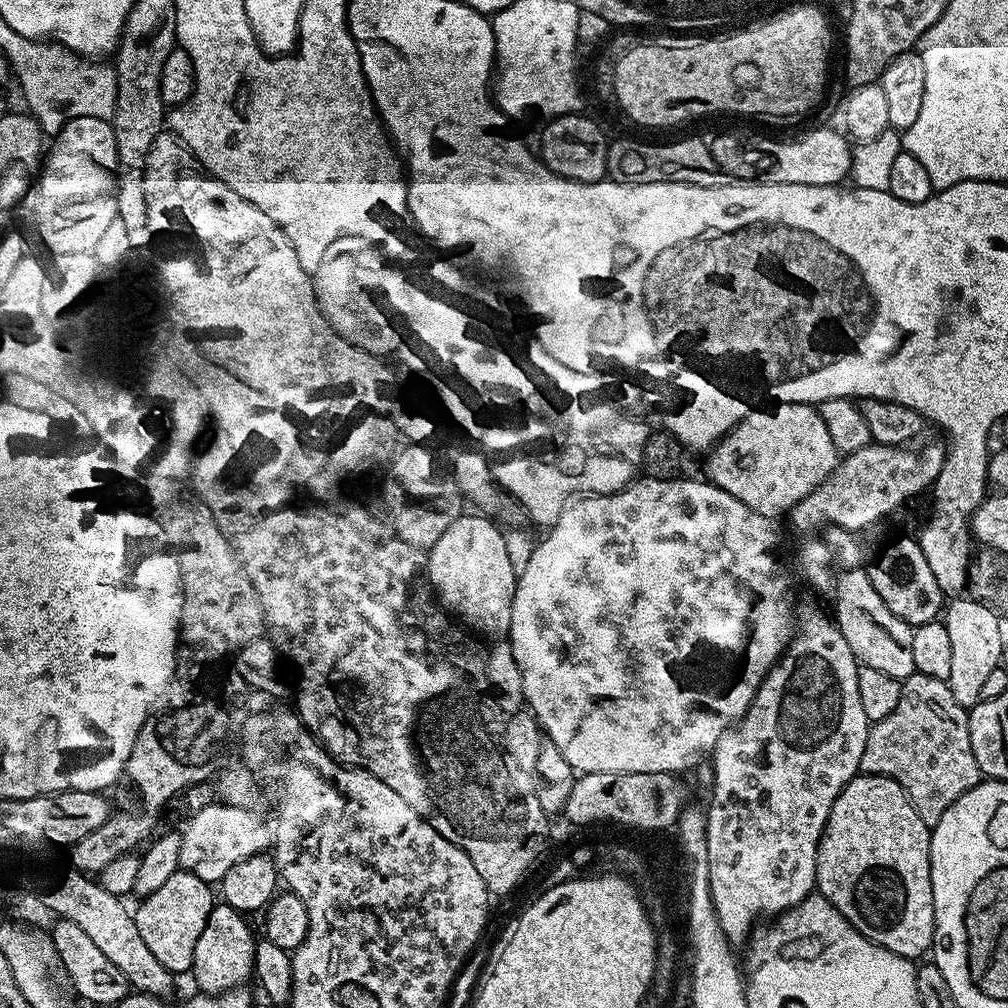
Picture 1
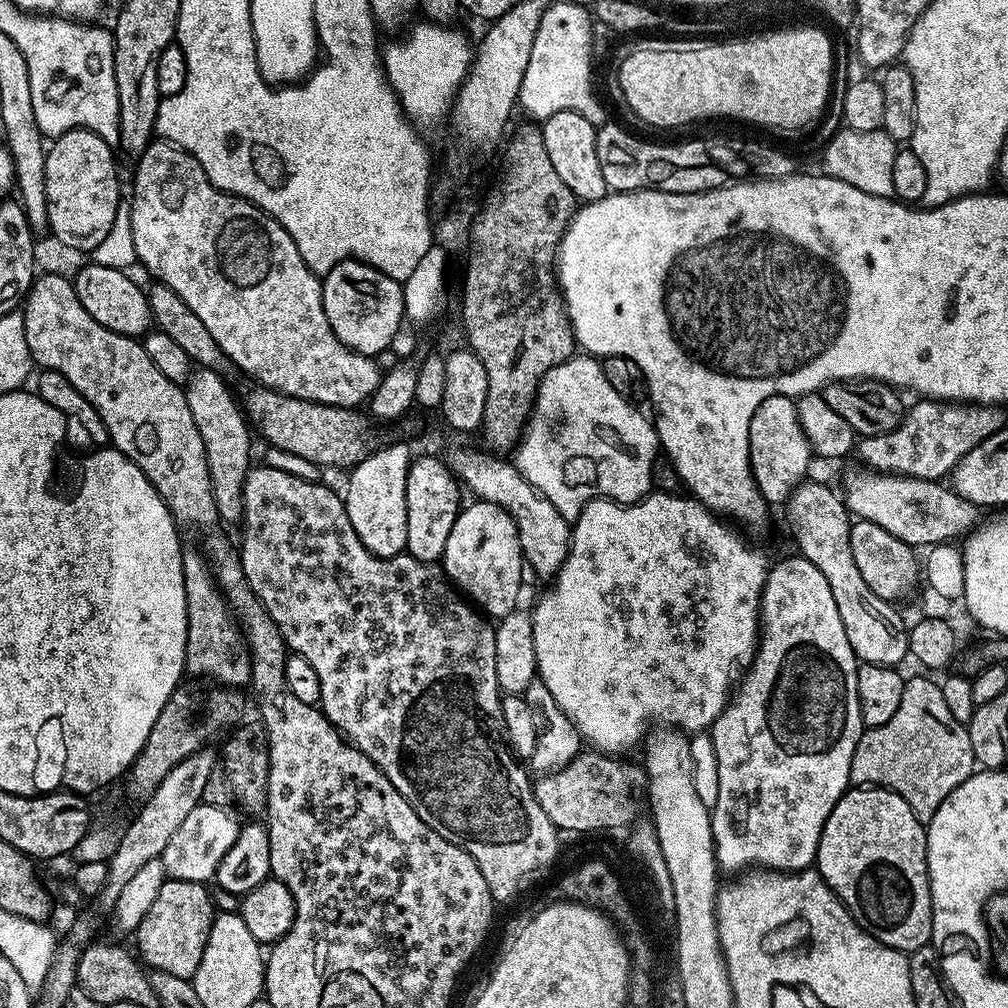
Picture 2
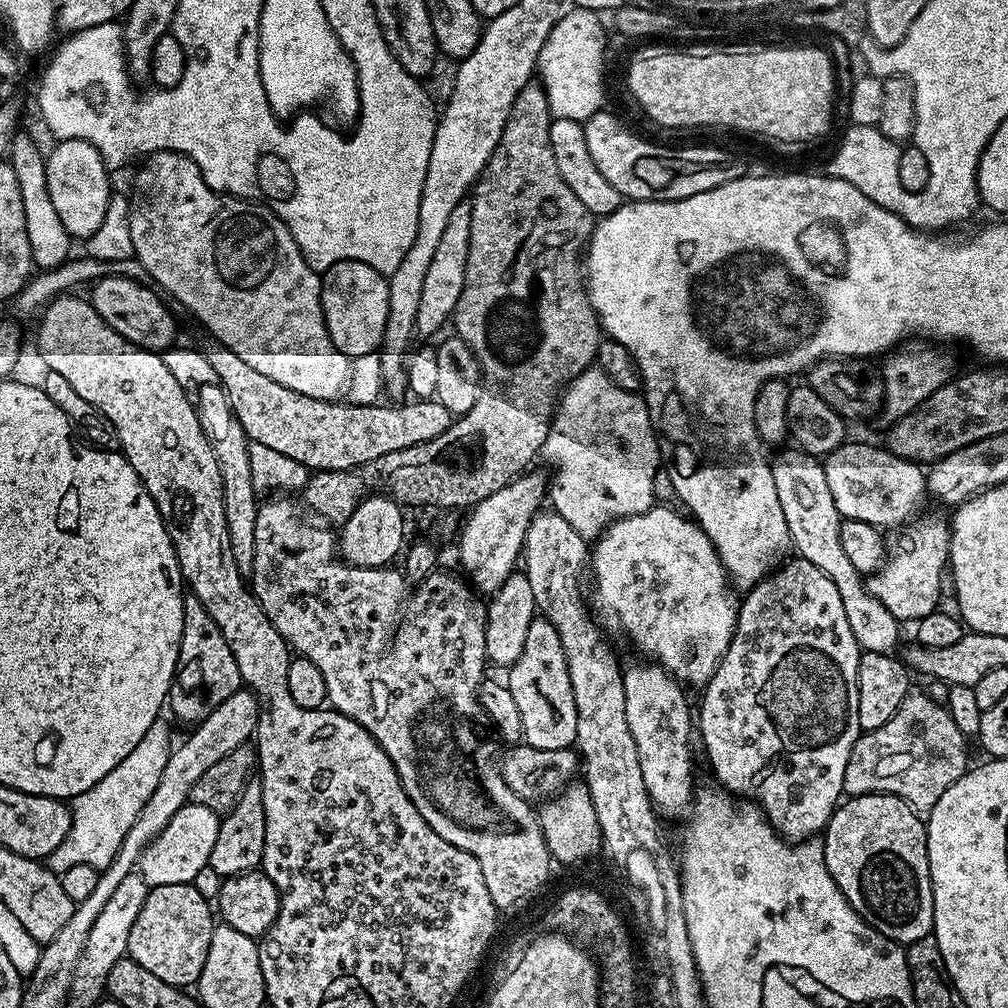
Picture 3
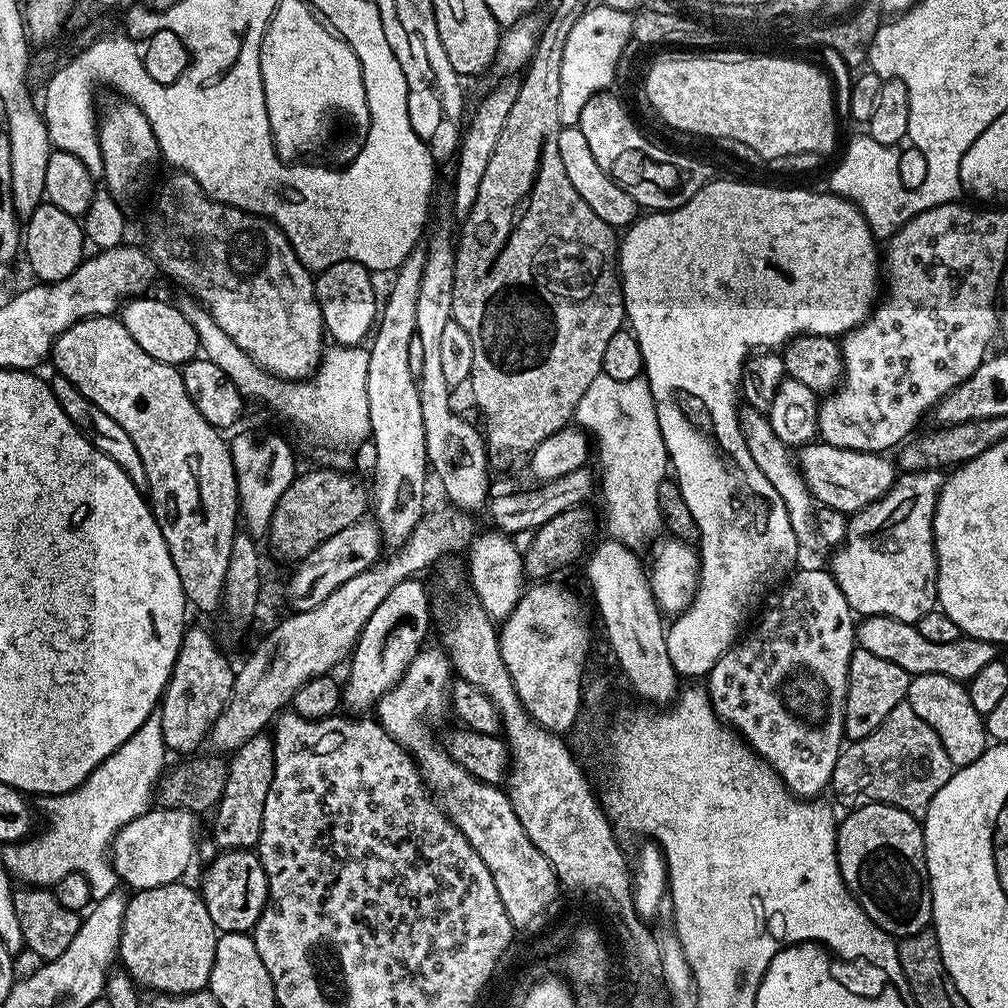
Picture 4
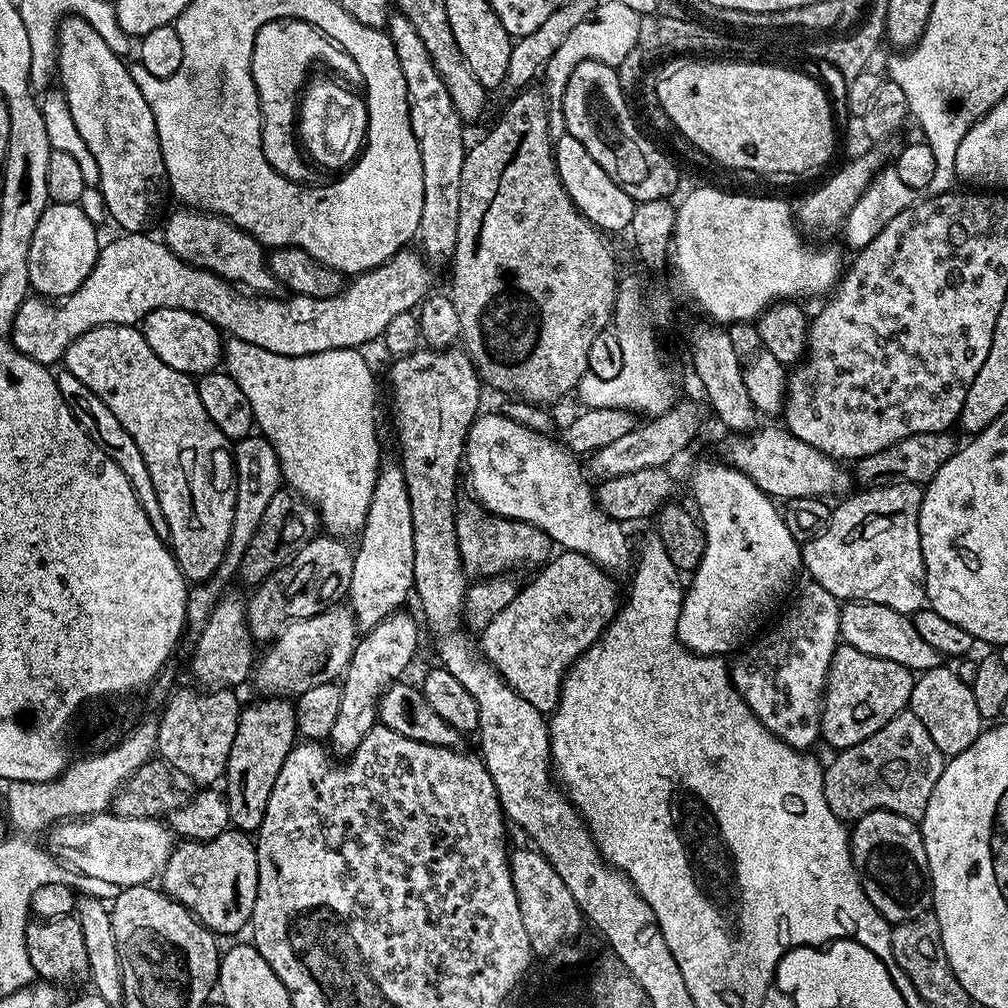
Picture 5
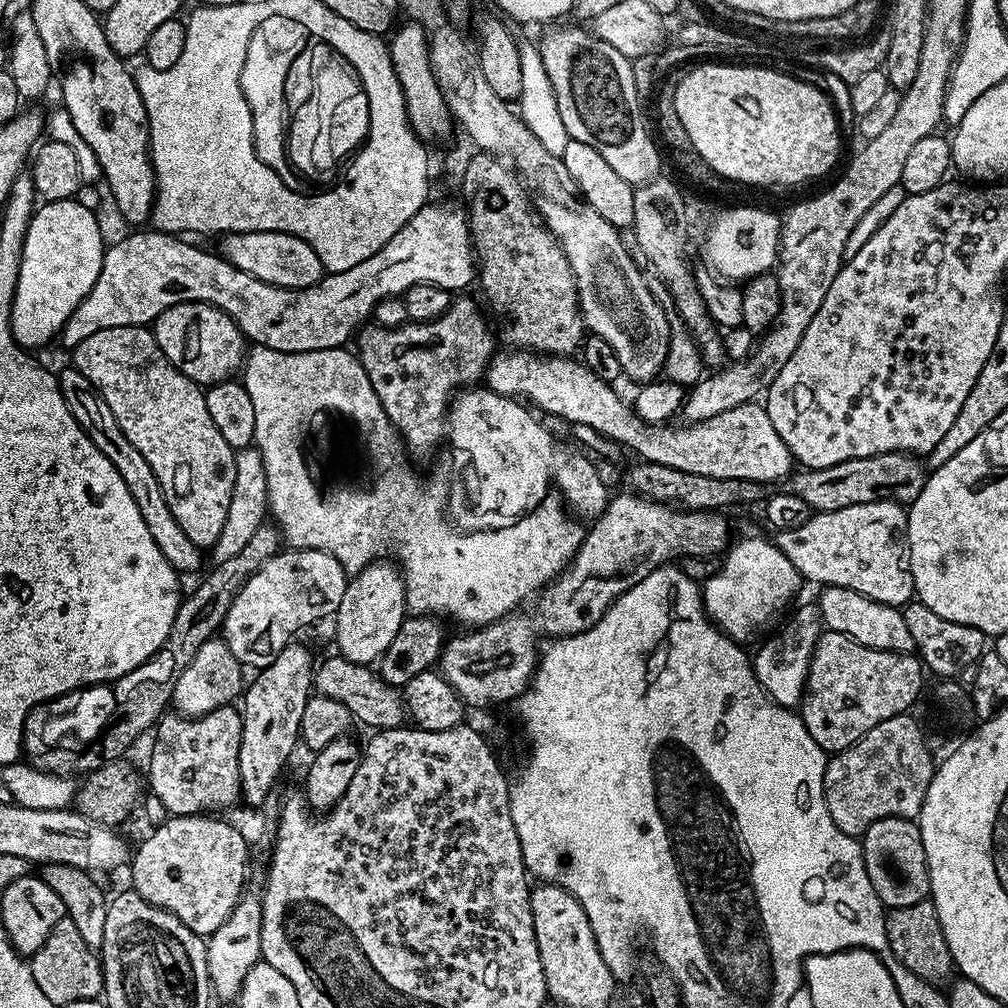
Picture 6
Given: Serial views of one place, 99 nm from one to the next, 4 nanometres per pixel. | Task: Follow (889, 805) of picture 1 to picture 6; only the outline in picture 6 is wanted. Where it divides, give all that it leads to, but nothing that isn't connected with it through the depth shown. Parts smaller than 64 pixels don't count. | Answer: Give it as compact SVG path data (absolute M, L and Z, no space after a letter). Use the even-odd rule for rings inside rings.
M882 818L864 831L862 837L866 874L870 874L870 886L878 894L885 909L914 906L914 902L929 899L932 887L926 862L926 850L922 846L920 825L906 818Z

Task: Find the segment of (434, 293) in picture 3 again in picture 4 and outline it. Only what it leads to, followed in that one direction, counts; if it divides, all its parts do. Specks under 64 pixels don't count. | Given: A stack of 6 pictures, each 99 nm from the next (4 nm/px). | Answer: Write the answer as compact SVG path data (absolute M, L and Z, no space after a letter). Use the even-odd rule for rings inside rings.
M504 78L493 92L488 92L481 98L472 121L470 121L471 116L467 121L458 149L458 157L454 162L457 164L456 177L452 180L452 188L456 191L452 196L452 208L456 211L457 221L463 222L474 206L474 198L478 196L478 186L482 183L482 174L486 174L490 154L494 154L494 146L498 146L498 134L502 134L502 126L506 126L506 118L510 114L510 109L514 107L514 98L519 89L519 79Z

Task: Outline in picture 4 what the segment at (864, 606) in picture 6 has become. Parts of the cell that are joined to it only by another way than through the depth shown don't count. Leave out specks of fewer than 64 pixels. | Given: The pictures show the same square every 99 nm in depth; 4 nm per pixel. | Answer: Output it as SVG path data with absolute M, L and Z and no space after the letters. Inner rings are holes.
M866 616L857 623L856 644L870 650L877 658L886 658L894 666L902 666L909 677L922 674L944 674L961 682L967 682L982 670L991 660L997 659L997 645L988 640L975 640L973 636L961 635L954 642L930 642L923 634L918 634L916 625L898 622L889 616Z

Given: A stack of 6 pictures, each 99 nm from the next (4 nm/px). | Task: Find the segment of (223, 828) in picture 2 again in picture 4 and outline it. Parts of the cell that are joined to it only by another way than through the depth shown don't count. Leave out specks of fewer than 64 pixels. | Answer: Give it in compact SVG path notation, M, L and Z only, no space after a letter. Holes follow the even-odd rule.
M152 806L148 812L122 826L110 849L111 864L116 869L119 879L124 884L128 883L129 889L132 890L177 883L183 877L180 875L191 866L192 855L196 852L196 820L197 817L186 810Z

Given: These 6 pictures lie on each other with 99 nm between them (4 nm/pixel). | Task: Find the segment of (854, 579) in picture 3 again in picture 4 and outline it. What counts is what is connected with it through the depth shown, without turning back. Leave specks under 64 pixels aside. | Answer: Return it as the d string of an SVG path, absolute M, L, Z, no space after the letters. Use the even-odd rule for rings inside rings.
M747 406L739 409L740 429L742 438L746 440L746 450L750 450L750 458L754 458L754 463L758 465L758 470L770 478L770 486L778 490L778 498L786 506L786 514L790 514L790 526L794 526L796 539L801 542L807 542L814 536L814 499L810 489L804 481L803 474L800 472L797 461L794 459L794 452L789 445L774 434L765 413L754 410Z

